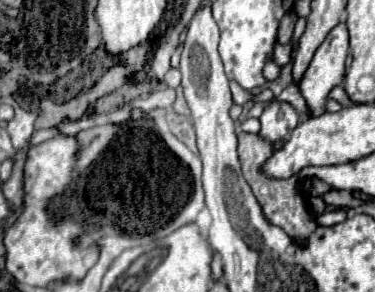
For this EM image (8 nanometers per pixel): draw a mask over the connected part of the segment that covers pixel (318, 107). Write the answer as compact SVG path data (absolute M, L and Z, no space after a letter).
M340 23L330 31L328 39L318 47L306 75L300 81L302 97L308 103L310 115L322 115L326 111L326 101L330 91L344 81L346 75L346 57L348 57L348 31Z

